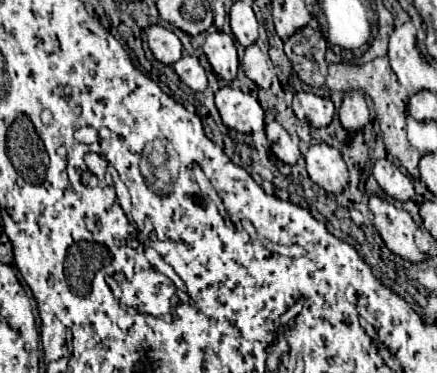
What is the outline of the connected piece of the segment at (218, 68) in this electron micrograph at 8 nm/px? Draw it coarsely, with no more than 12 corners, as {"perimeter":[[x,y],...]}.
{"perimeter":[[209,32],[203,52],[225,82],[237,76],[237,48],[229,34]]}

